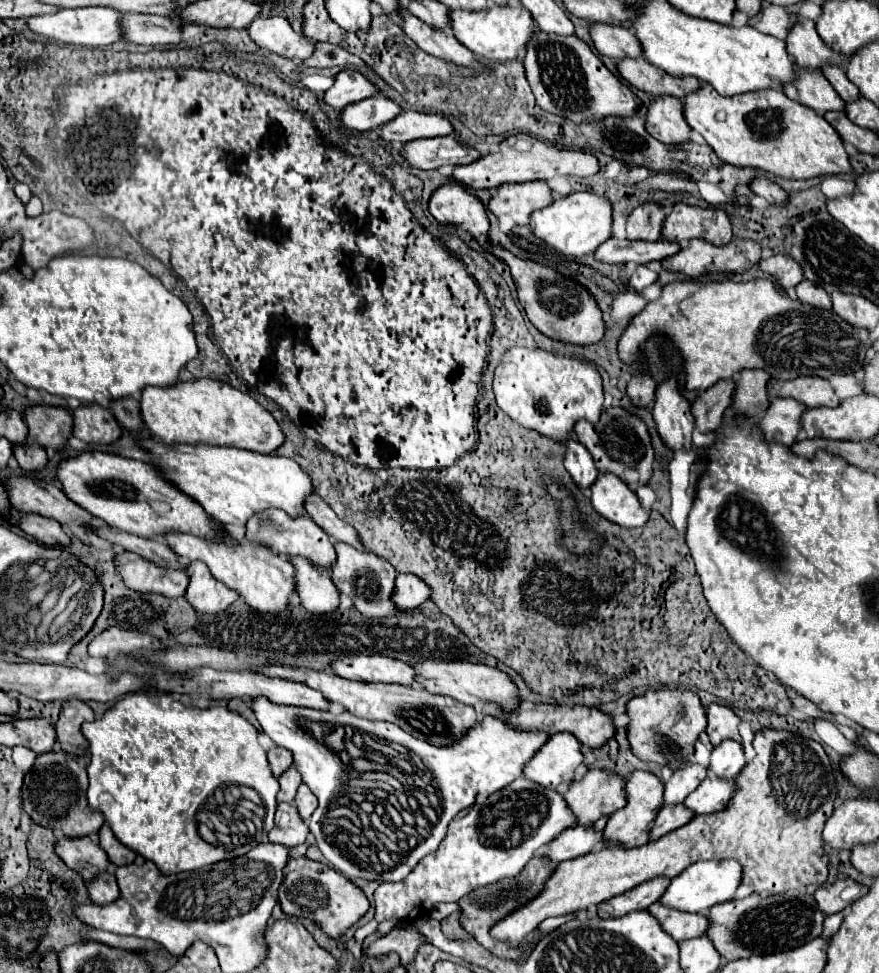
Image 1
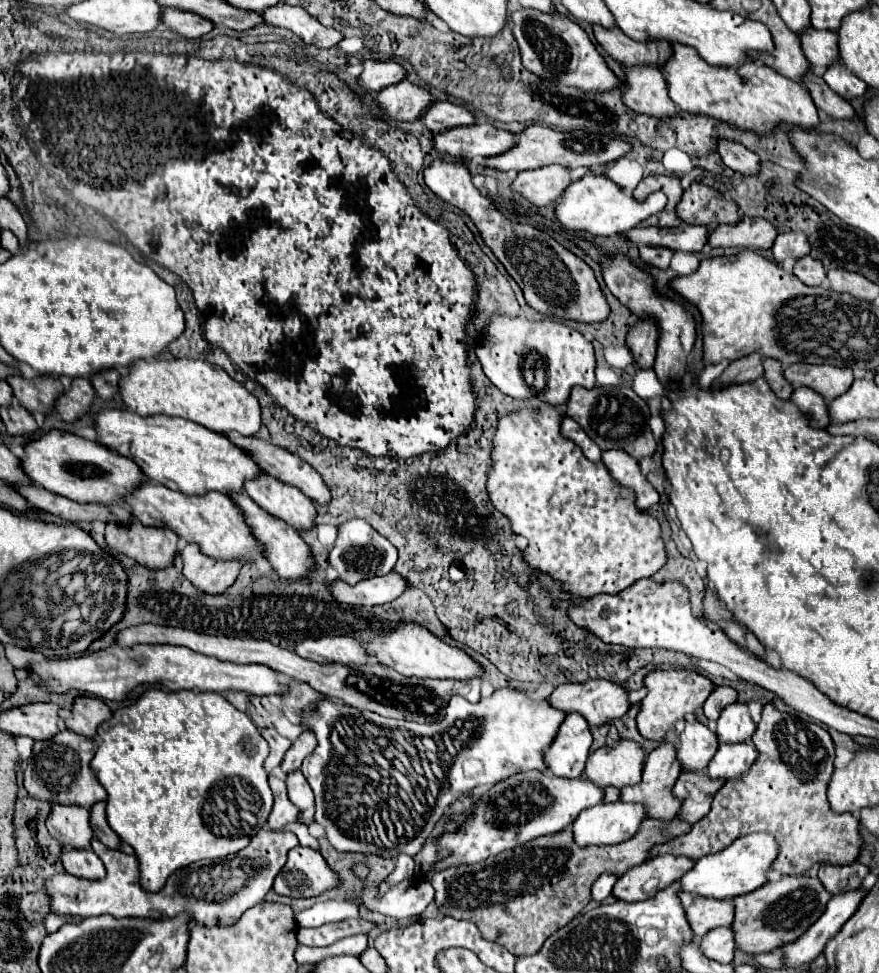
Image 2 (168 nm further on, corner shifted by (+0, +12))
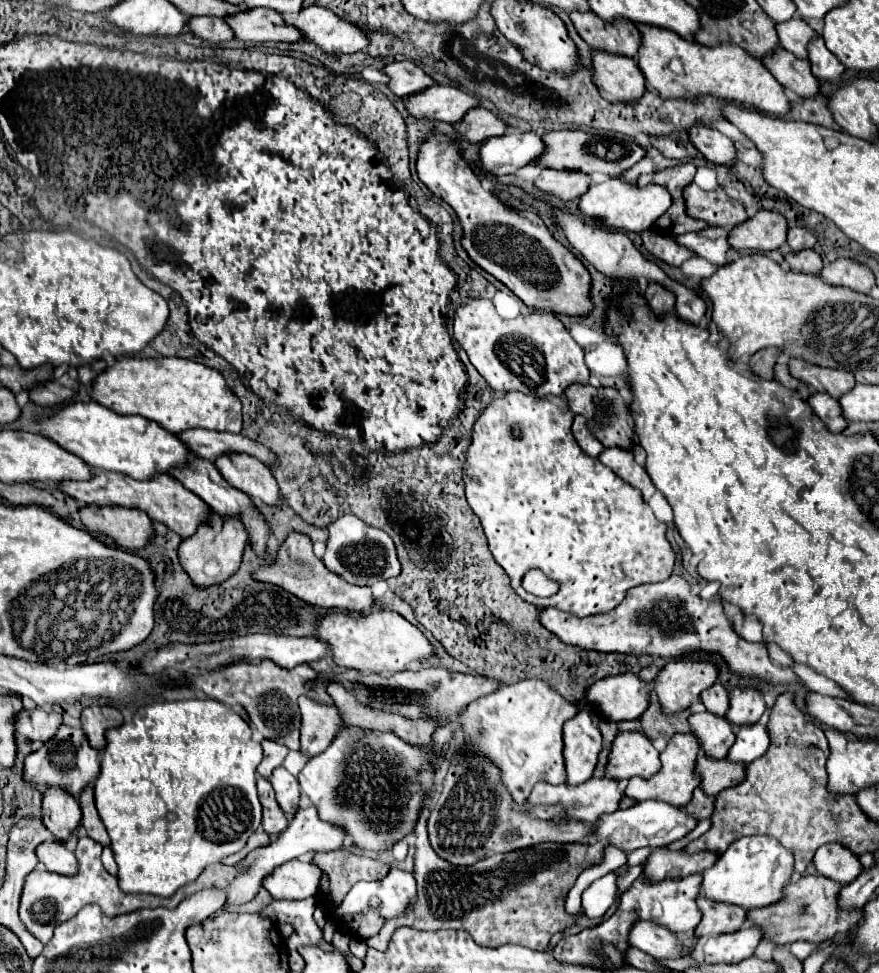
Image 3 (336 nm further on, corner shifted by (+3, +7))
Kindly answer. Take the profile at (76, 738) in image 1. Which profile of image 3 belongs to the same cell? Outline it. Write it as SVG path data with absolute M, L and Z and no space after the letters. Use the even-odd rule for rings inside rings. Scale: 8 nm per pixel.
M88 706L82 712L82 730L86 732L90 746L102 750L106 746L106 730L118 728L122 714L114 706Z

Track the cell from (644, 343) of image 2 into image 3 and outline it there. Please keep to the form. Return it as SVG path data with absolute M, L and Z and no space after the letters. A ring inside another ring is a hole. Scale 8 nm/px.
M652 282L648 284L648 288L644 290L644 296L650 304L650 308L654 312L672 312L674 310L674 304L676 304L676 296L672 290L660 286L660 282Z

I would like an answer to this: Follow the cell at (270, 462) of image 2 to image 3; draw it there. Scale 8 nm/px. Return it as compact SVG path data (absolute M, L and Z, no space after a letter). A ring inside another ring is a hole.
M192 428L192 430L178 432L176 436L180 436L180 440L188 444L188 452L192 452L192 456L198 456L198 458L216 460L224 452L248 452L250 456L258 458L266 466L276 462L276 456L268 448L264 448L260 442L254 442L242 434Z

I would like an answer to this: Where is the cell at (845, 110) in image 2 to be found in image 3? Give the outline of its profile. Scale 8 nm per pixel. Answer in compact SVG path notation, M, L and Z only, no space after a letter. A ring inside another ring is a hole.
M776 48L776 56L768 56L768 60L762 62L790 94L804 98L818 94L818 80L812 76L808 60L800 60L792 56L792 52Z

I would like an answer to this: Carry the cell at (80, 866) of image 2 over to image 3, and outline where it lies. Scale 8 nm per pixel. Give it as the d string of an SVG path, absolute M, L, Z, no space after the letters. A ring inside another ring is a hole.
M60 842L38 844L36 846L36 856L46 866L46 870L50 870L50 872L72 876L78 870L78 860L76 860L74 852L66 850L66 846L60 844Z

